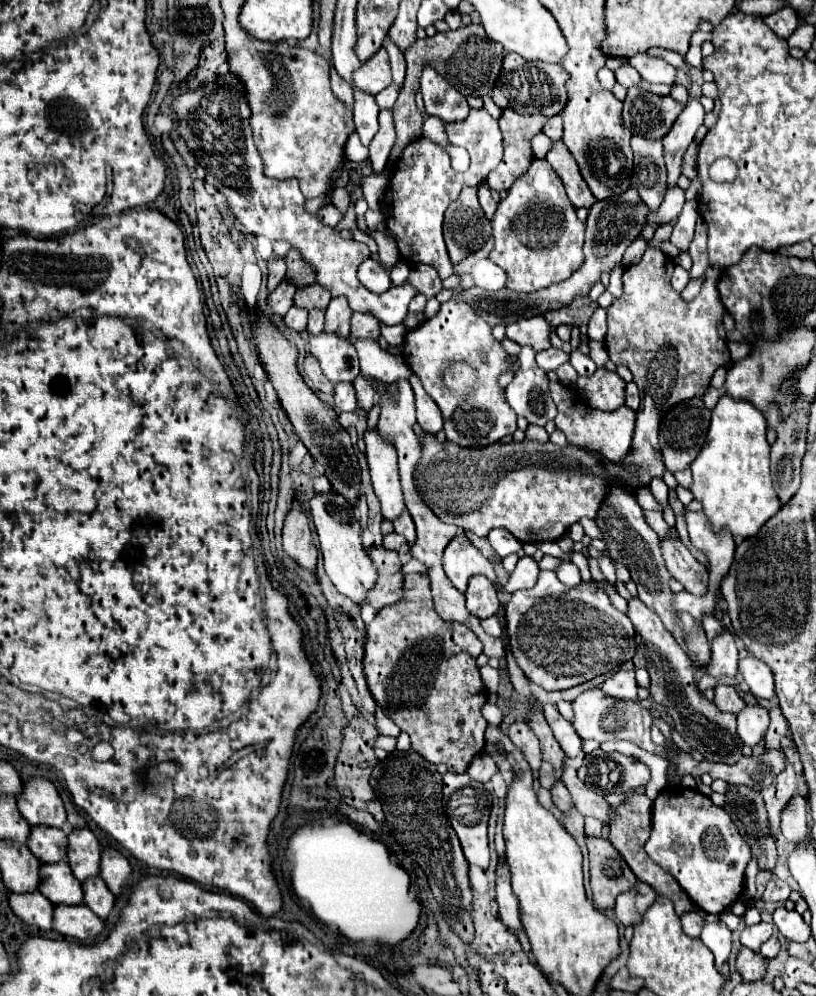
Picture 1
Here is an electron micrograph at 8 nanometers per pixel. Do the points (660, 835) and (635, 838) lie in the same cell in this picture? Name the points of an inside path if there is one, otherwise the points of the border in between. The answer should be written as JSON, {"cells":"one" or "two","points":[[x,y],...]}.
{"cells":"two","points":[[653,801],[651,836],[645,843],[645,851],[657,865],[660,865],[677,880],[677,883],[681,885],[687,892],[687,895],[698,906]]}

